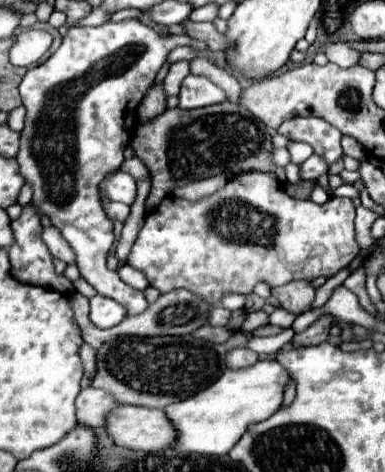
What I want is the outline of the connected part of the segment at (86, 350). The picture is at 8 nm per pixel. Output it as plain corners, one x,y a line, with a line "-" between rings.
82,345
80,347
80,359
82,359
82,365
84,365
84,379
82,379
82,385
86,387
92,377
94,377
94,349
90,345

